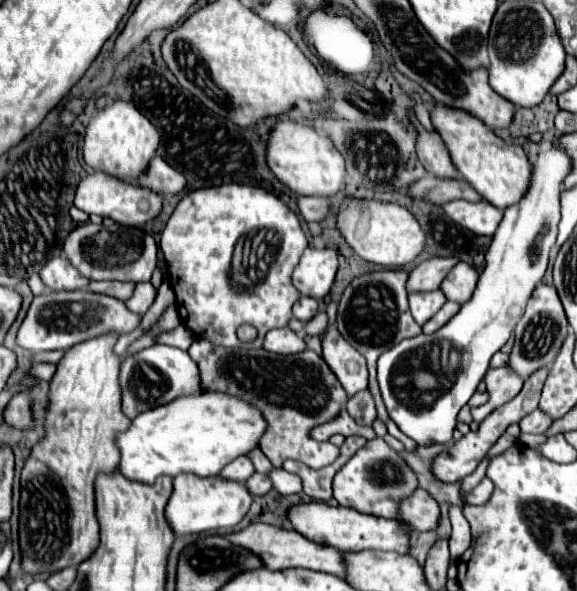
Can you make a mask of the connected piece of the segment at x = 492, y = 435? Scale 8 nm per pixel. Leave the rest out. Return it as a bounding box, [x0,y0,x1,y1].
[431,369,547,483]

